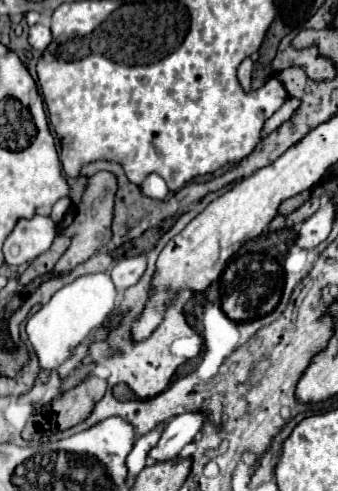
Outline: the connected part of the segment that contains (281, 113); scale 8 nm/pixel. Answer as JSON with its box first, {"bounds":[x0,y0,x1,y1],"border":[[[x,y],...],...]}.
{"bounds":[262,98,300,134],"border":[[[288,98],[288,102],[284,102],[284,106],[280,106],[280,110],[276,110],[276,114],[272,114],[272,118],[268,118],[268,122],[264,122],[264,130],[262,134],[270,134],[272,130],[276,130],[280,124],[284,124],[294,110],[300,106],[300,100],[296,98]]]}

